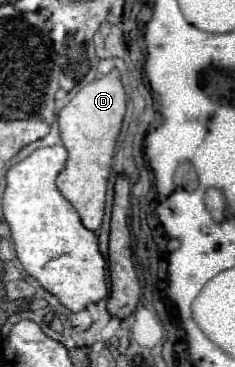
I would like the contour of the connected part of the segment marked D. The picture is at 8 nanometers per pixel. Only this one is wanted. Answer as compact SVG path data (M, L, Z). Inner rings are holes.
M116 69L110 71L106 77L82 87L76 97L58 113L60 137L68 151L68 163L66 169L58 175L56 185L60 193L74 205L82 223L92 231L102 225L110 163L114 157L114 145L120 135L124 113L126 91Z

